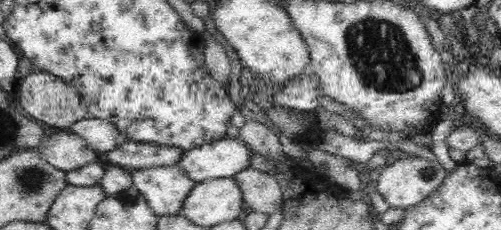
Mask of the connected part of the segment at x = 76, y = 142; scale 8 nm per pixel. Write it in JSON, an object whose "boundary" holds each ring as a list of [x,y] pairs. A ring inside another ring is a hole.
{"boundary":[[[68,130],[47,136],[41,154],[46,163],[65,172],[98,159],[97,153],[82,136]]]}

